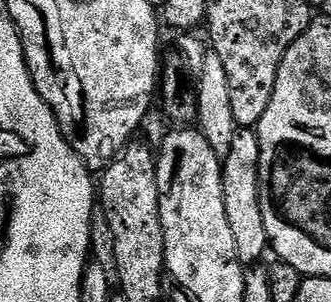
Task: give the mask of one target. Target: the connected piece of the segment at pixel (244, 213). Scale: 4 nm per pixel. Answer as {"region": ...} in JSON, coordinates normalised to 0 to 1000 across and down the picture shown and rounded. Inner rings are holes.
{"region":[[[713,424],[704,474],[692,487],[692,513],[671,523],[674,642],[680,646],[680,712],[692,725],[692,752],[704,762],[704,805],[716,818],[716,844],[737,881],[758,884],[810,834],[801,725],[789,712],[789,659],[782,656],[782,543],[789,540],[789,487],[782,447],[770,427]]]}

